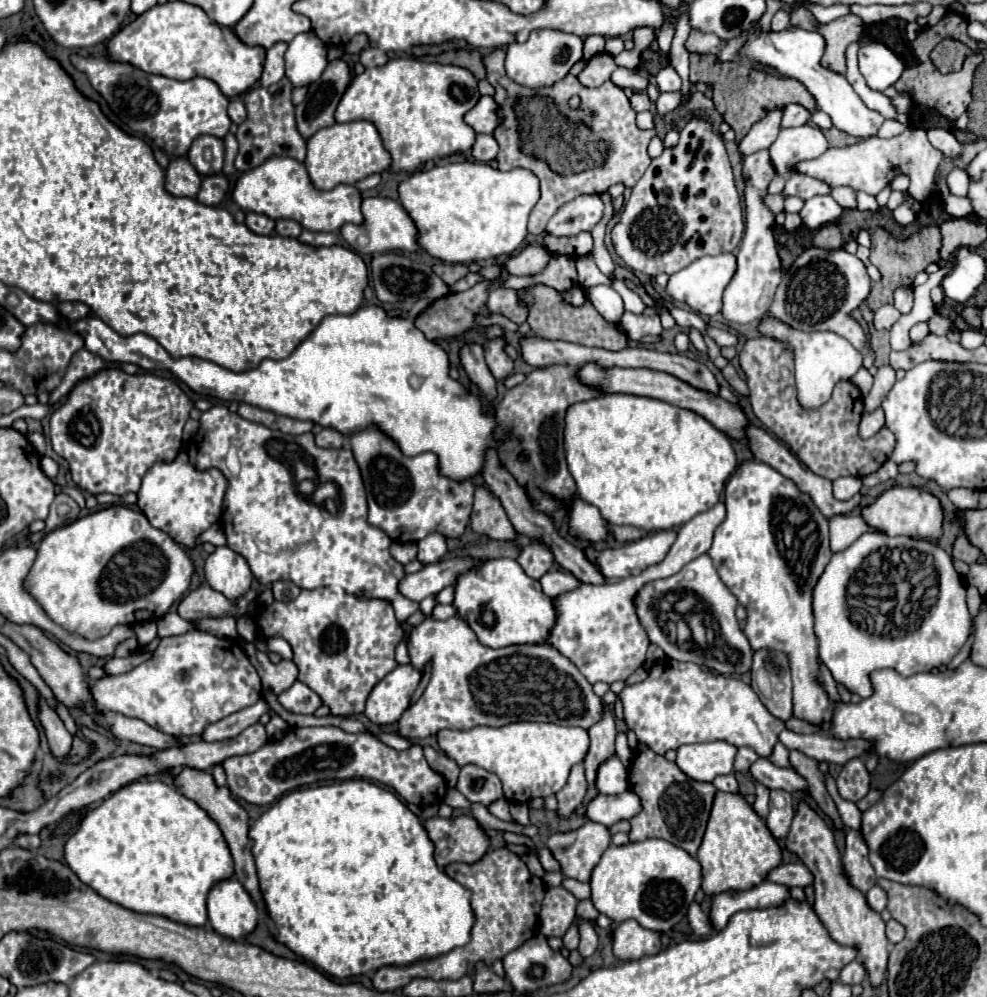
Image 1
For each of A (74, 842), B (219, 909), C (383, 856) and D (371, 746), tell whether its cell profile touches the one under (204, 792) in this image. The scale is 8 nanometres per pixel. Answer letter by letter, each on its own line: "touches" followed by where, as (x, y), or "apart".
A: touches (213, 820)
B: touches (246, 891)
C: touches (255, 864)
D: touches (231, 791)

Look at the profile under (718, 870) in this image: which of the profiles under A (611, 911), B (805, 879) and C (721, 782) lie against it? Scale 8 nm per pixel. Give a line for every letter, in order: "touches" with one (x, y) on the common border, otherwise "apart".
A: touches (701, 870)
B: touches (773, 869)
C: touches (728, 792)

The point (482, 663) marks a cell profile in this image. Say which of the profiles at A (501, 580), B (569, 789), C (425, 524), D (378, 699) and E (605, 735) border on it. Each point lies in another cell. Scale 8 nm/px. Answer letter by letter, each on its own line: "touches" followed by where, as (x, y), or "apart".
A: touches (490, 646)
B: apart
C: apart
D: touches (415, 668)
E: touches (598, 720)

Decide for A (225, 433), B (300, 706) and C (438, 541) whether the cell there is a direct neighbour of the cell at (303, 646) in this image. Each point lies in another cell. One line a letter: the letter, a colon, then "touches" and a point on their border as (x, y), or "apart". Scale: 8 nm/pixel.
A: touches (360, 597)
B: touches (311, 690)
C: apart

